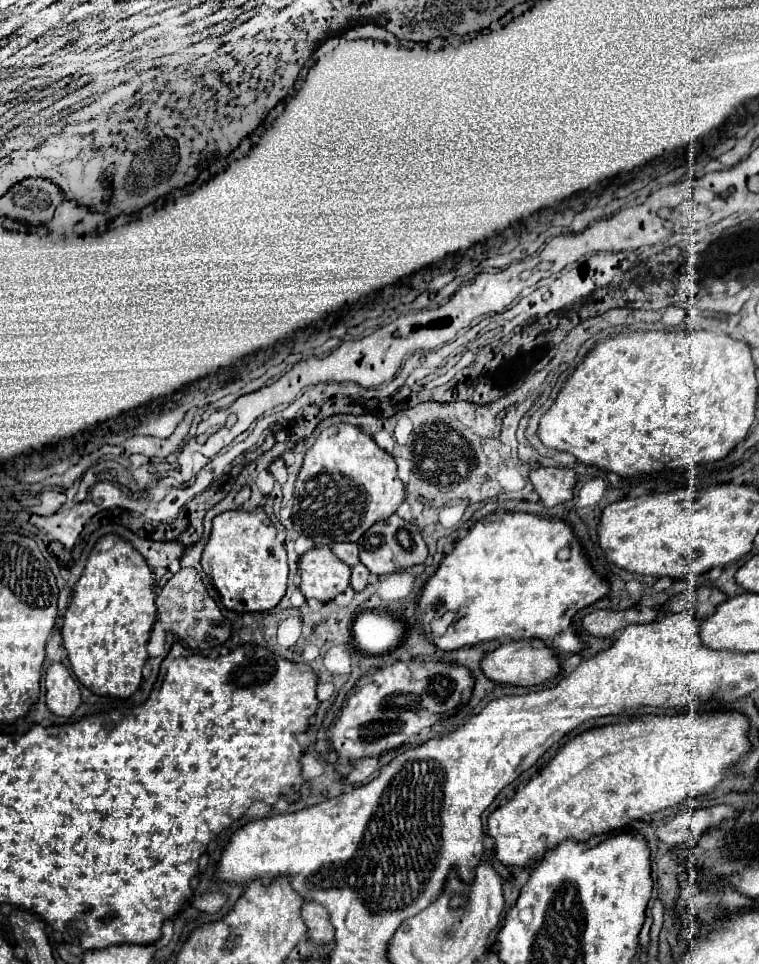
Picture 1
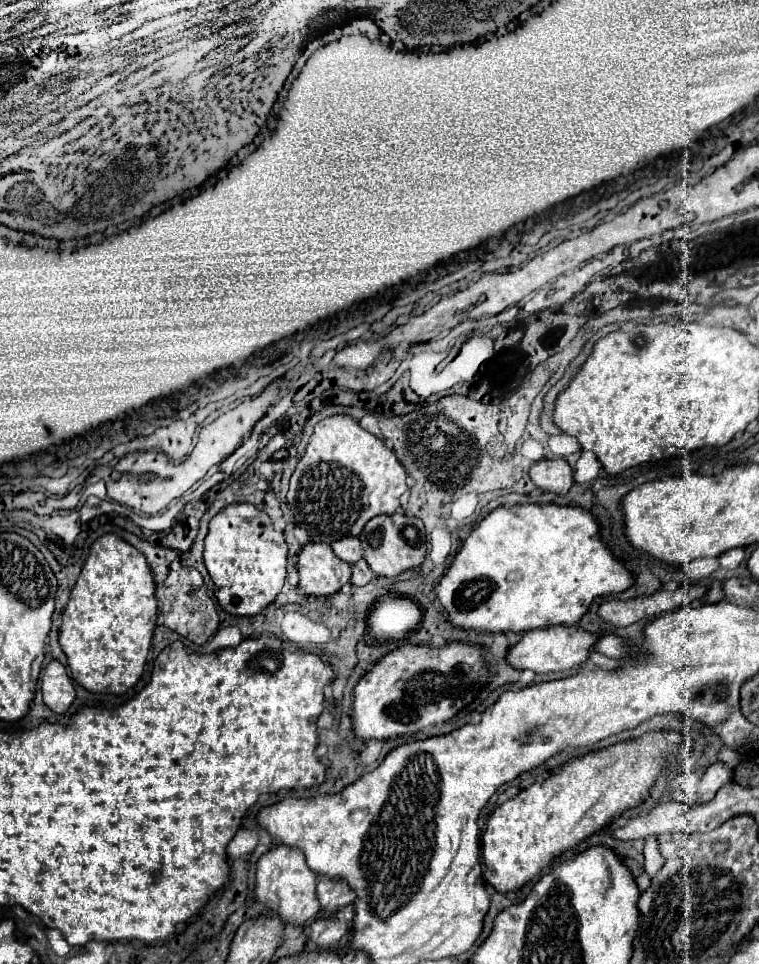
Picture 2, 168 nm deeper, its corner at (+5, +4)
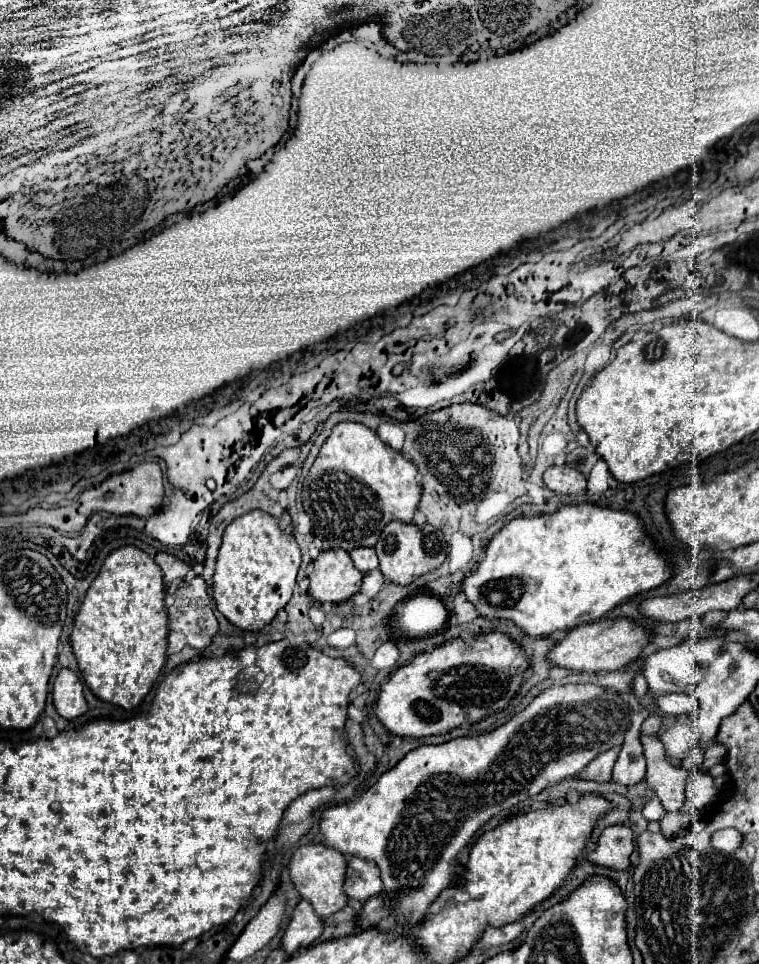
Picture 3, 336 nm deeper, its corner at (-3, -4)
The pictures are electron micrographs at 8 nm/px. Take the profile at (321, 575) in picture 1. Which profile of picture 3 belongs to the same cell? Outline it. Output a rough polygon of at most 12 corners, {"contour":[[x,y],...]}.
{"contour":[[345,550],[313,560],[313,600],[345,602],[361,588],[361,572]]}

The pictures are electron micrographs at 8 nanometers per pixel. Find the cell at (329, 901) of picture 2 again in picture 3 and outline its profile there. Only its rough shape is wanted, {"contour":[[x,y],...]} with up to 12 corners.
{"contour":[[353,856],[343,886],[349,900],[365,902],[383,890],[375,864]]}

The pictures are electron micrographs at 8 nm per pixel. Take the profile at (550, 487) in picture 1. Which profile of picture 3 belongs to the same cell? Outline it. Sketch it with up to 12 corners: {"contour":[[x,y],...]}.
{"contour":[[551,466],[543,482],[557,494],[585,492],[585,476],[571,466]]}

